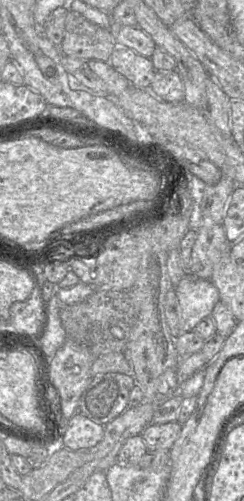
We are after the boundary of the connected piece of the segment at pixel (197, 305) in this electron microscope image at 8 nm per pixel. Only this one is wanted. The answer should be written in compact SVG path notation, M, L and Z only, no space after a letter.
M185 275L174 287L179 334L192 331L220 301L218 289L210 280Z

